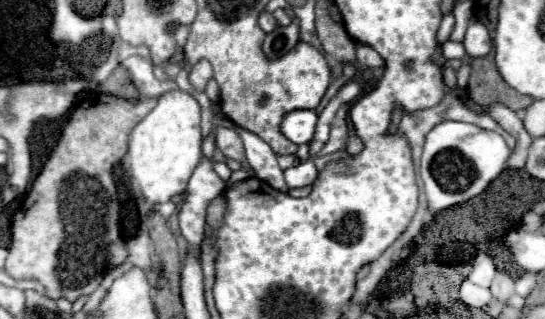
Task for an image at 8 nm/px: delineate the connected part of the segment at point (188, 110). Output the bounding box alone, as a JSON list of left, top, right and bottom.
[124,90,200,204]

